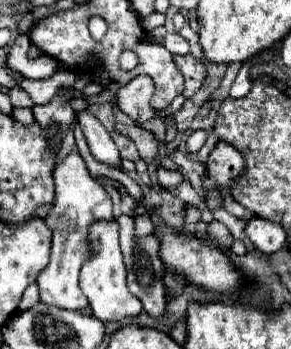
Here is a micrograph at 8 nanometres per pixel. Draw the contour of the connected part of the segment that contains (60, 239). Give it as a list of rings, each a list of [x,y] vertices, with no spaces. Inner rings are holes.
[[[69,154],[53,170],[55,180],[55,200],[53,208],[45,218],[45,224],[53,230],[53,248],[51,262],[39,274],[39,294],[43,304],[51,304],[63,310],[83,310],[87,308],[87,296],[79,288],[79,270],[91,258],[91,240],[89,232],[97,220],[111,220],[111,198],[95,178],[89,176],[87,166],[79,154]]]

